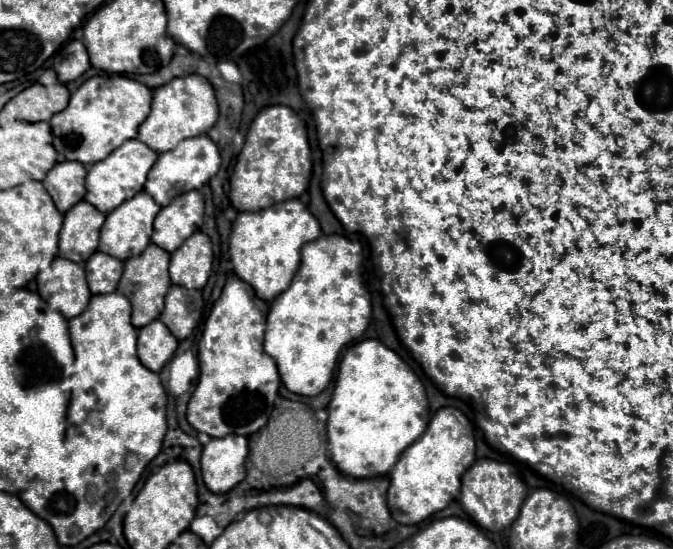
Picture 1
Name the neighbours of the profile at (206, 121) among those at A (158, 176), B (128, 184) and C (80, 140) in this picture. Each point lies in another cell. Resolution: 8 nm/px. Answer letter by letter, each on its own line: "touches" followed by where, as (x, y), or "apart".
A: touches (171, 149)
B: touches (148, 146)
C: touches (148, 113)

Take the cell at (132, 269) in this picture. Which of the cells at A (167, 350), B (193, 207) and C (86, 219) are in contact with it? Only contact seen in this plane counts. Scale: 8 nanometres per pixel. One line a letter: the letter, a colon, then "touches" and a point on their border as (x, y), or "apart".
A: touches (148, 323)
B: touches (161, 248)
C: apart

